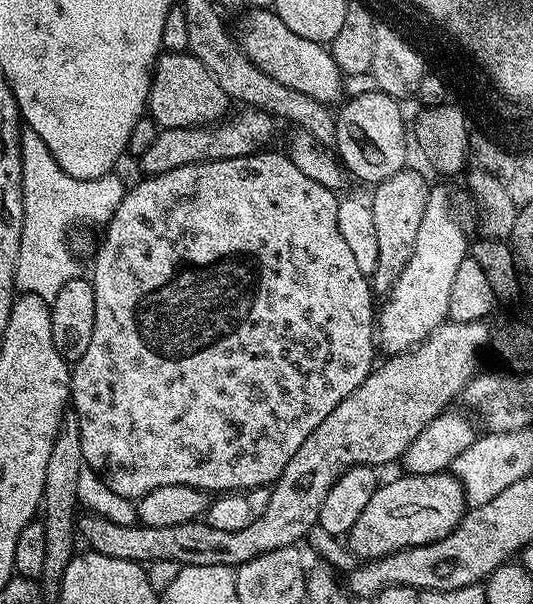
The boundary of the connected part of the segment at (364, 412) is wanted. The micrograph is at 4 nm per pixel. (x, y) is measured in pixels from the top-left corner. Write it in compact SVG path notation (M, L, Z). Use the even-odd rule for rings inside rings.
M444 321L440 327L436 327L425 341L421 341L416 347L410 347L402 351L400 355L392 355L386 361L380 362L372 370L370 375L305 437L301 449L293 453L289 465L281 473L281 477L270 488L270 497L264 511L256 514L251 523L245 529L239 529L237 533L224 533L221 529L213 529L205 521L186 523L185 525L169 525L166 529L153 529L142 525L135 527L122 527L115 519L106 519L100 515L90 513L84 514L78 520L77 531L87 542L86 546L92 551L101 553L105 557L117 557L128 559L140 565L152 563L177 563L180 565L225 565L237 568L245 561L253 561L253 557L261 557L261 553L269 553L273 549L285 549L302 544L308 538L310 532L315 528L321 513L321 504L325 502L325 493L333 489L337 477L345 473L350 467L374 467L382 469L386 463L391 463L402 458L409 447L409 441L429 425L437 416L452 404L450 403L462 396L463 390L468 383L475 378L477 368L475 362L479 359L479 350L490 344L493 339L493 331L487 328L486 322L477 323L452 323Z

